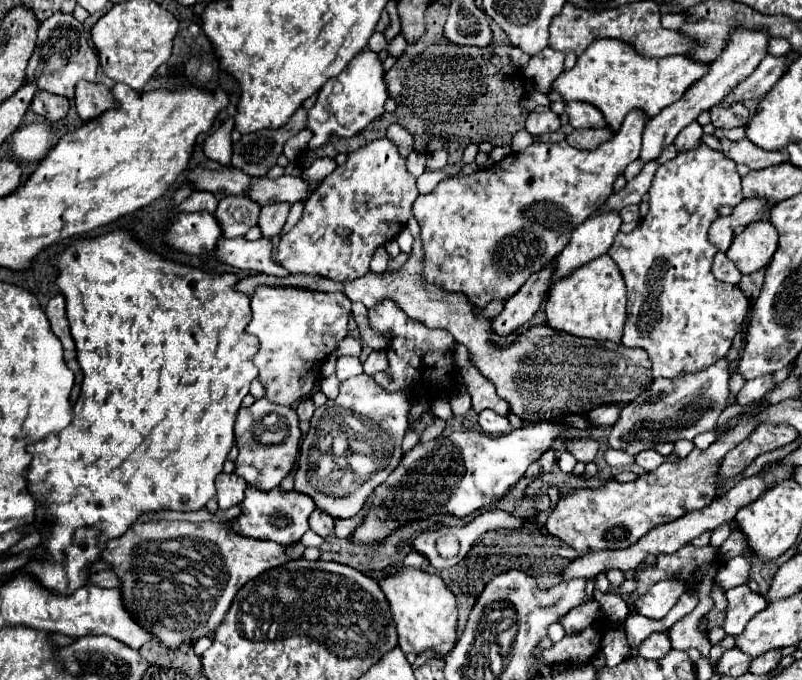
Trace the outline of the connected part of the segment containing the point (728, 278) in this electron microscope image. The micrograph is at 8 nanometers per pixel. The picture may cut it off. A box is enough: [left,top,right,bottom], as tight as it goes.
[712,252,742,285]

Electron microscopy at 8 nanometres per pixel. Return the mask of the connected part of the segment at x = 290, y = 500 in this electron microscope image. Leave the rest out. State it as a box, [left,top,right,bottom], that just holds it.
[233,487,315,545]

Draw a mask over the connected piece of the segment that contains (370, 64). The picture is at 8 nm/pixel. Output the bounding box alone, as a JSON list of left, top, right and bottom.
[307,51,387,149]

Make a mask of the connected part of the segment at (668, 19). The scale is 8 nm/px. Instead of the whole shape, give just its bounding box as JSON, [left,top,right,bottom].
[661,13,685,31]

